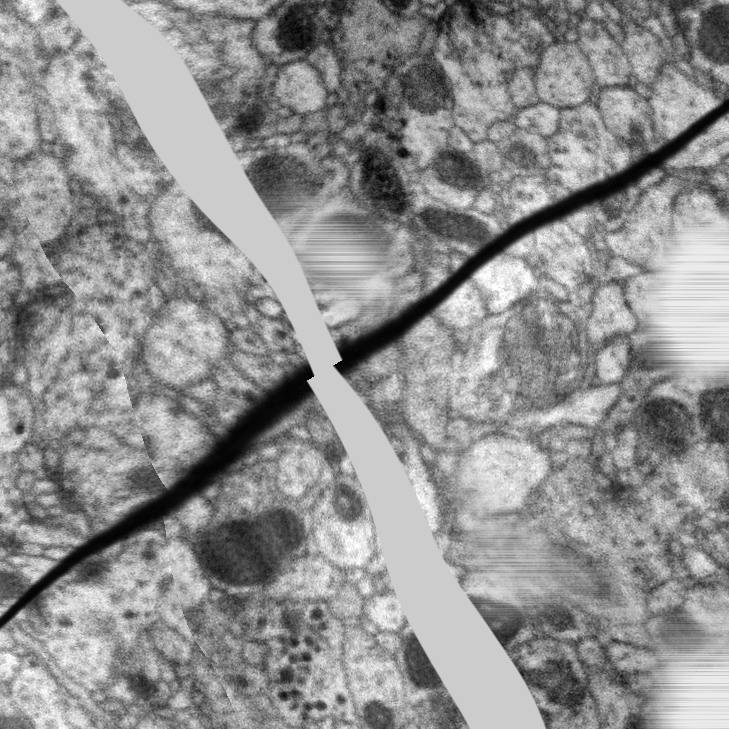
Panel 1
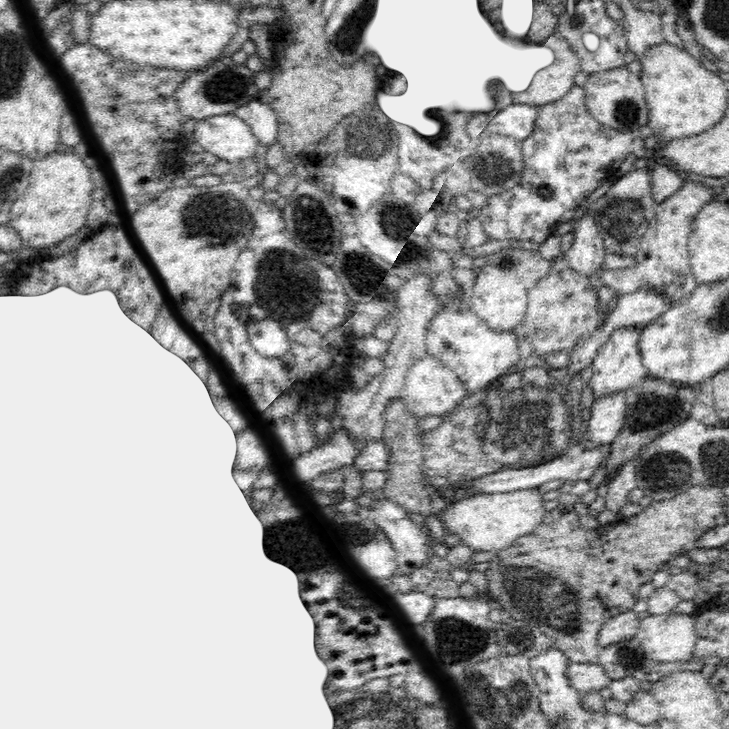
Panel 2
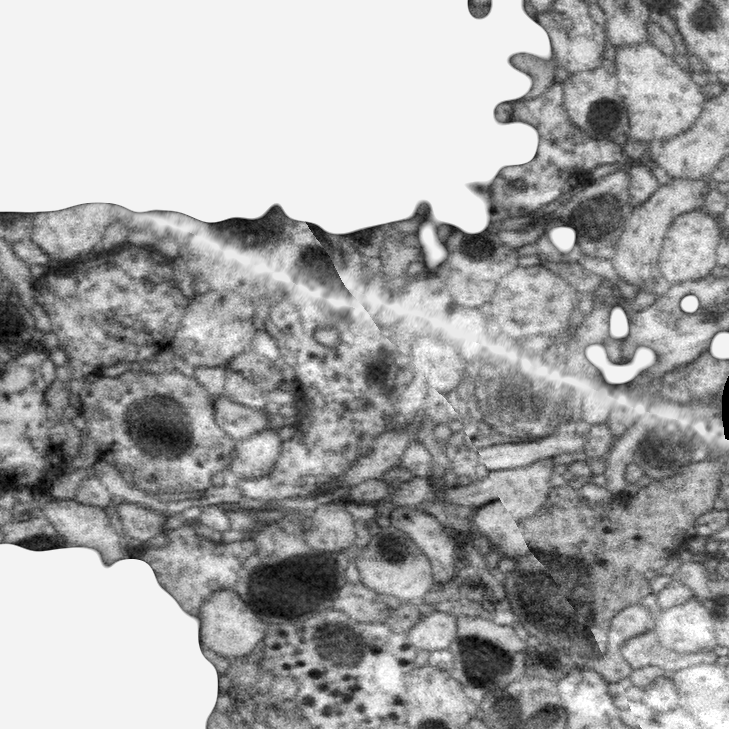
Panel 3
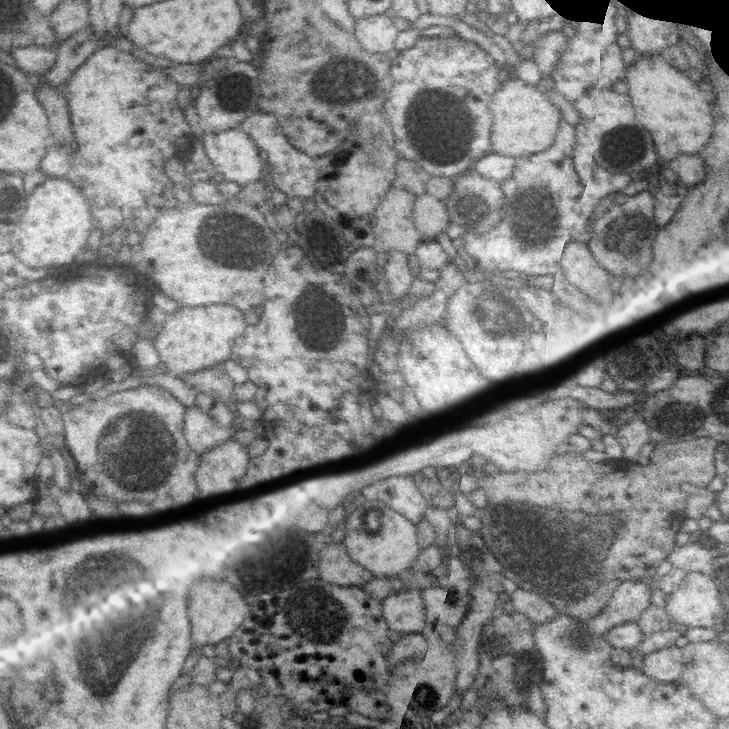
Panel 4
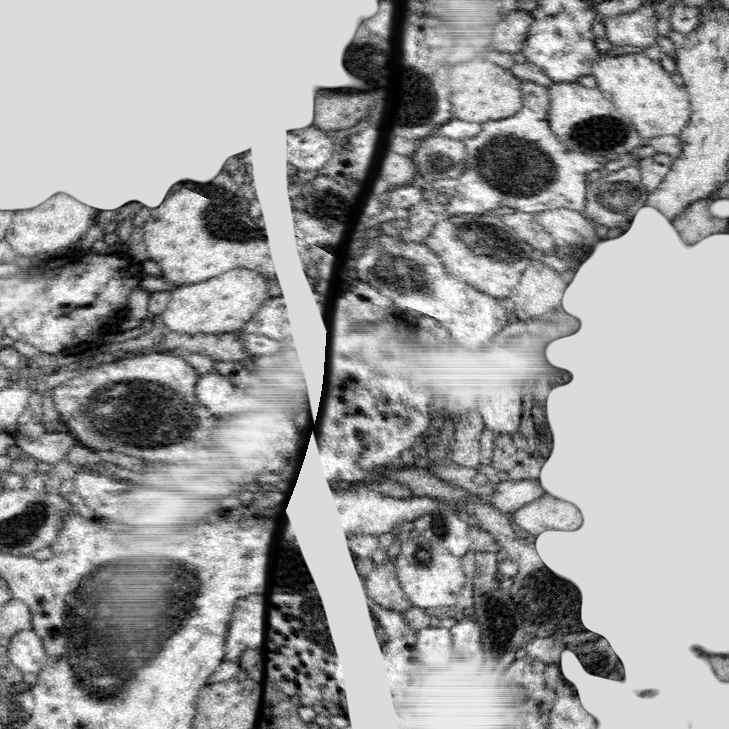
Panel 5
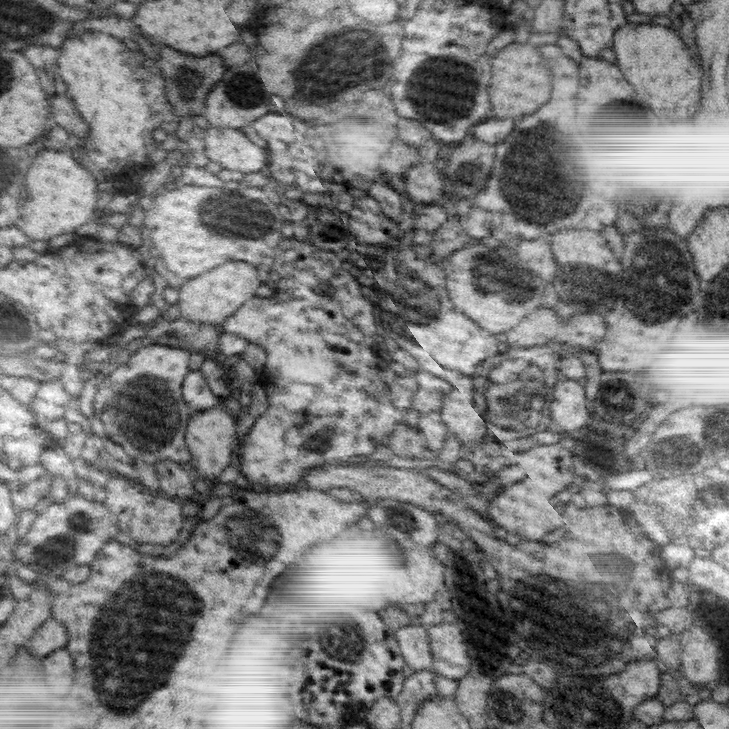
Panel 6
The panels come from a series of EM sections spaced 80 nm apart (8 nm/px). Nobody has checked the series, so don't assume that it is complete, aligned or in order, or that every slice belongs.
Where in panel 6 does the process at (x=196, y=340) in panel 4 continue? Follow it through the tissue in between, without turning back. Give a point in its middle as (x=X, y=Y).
(x=214, y=296)

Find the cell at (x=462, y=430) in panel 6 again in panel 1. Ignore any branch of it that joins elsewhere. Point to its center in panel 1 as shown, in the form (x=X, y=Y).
(x=460, y=303)

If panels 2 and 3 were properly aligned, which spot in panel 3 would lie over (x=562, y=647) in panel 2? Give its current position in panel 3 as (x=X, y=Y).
(x=594, y=668)

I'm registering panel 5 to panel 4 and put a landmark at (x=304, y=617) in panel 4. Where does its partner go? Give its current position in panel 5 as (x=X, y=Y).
(x=315, y=625)

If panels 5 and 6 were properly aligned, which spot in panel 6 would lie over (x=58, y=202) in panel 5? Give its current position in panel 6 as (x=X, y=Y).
(x=58, y=195)

